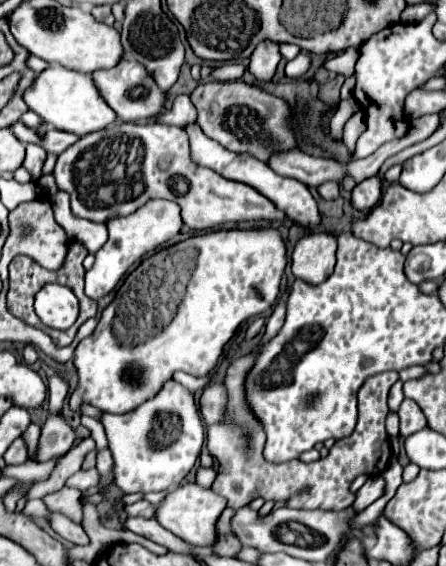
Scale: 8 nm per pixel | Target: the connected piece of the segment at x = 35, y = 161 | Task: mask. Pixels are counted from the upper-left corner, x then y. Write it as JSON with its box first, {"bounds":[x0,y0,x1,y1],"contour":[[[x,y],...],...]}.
{"bounds":[24,143,46,185],"contour":[[[28,143],[28,145],[26,145],[24,167],[30,171],[30,175],[32,175],[32,183],[34,183],[34,185],[36,185],[36,181],[40,181],[40,177],[42,177],[44,161],[46,161],[46,151],[44,151],[42,147],[38,147],[38,145]]]}

